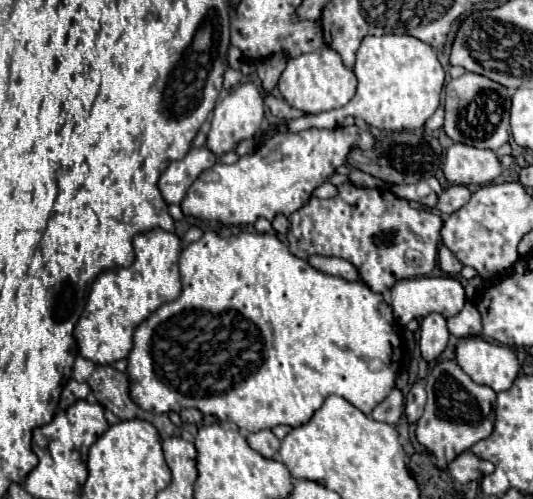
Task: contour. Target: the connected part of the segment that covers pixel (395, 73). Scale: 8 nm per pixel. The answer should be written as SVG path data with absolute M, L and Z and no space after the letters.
M382 35L364 37L356 55L354 73L358 77L356 95L340 109L332 109L318 115L304 115L288 123L290 131L302 131L310 127L340 127L344 117L352 115L366 121L370 127L394 131L422 127L438 109L444 69L428 43L422 43L410 35Z

